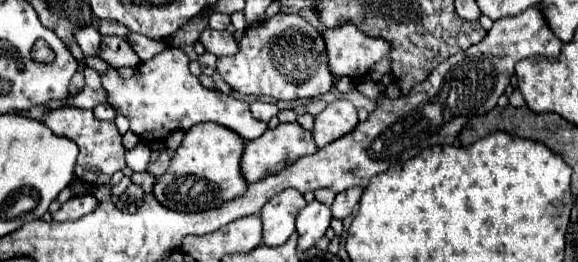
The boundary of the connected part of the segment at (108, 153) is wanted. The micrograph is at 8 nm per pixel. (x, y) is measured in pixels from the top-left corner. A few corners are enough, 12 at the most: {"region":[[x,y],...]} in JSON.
{"region":[[59,107],[43,123],[77,143],[87,185],[125,167],[121,133],[93,111]]}

